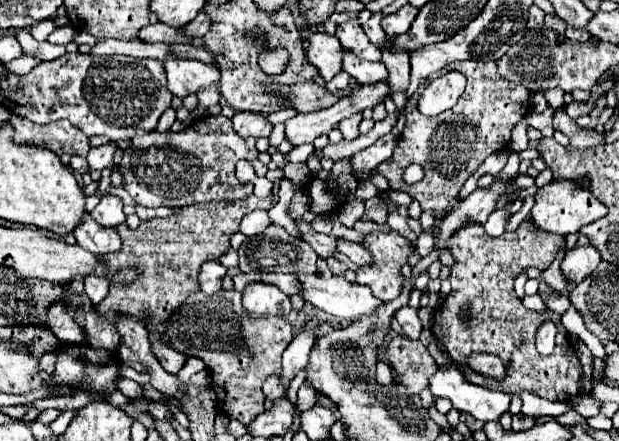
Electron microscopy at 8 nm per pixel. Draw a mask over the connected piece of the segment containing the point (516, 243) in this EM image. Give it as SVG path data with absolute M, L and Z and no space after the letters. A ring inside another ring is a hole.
M524 220L518 232L506 232L498 238L492 238L484 232L480 224L468 224L458 230L450 242L448 250L454 256L454 266L450 270L452 290L444 304L434 312L432 332L440 346L450 354L452 362L462 366L462 372L468 382L486 386L498 392L534 392L548 400L572 400L578 396L578 378L580 378L580 362L574 352L574 346L568 340L568 332L560 322L560 316L546 310L534 312L520 306L520 298L514 294L514 280L518 274L526 272L526 268L535 267L546 270L556 258L558 248L564 244L564 236L550 232L536 232ZM464 304L472 304L474 322L472 326L464 326L460 322L460 308ZM544 320L554 320L558 326L556 348L550 356L540 356L534 344L536 328ZM472 352L492 352L496 356L504 356L508 378L504 382L494 382L484 378L470 368L466 368L466 360Z

